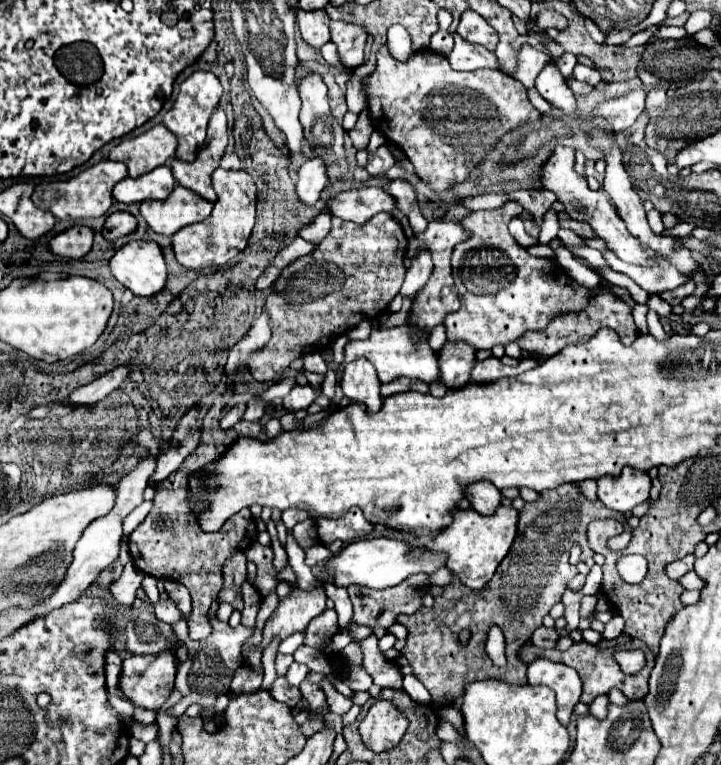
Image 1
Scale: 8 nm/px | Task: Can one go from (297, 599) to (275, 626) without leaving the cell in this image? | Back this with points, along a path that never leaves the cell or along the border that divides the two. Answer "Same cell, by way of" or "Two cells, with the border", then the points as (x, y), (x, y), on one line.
Same cell, by way of (286, 612)

